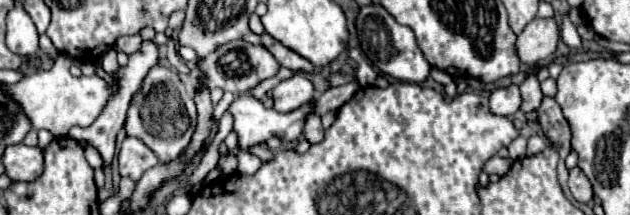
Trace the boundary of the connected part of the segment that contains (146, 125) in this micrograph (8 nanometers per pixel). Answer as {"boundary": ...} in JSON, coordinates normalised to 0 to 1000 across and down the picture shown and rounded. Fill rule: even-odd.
{"boundary":[[[256,298],[243,307],[224,400],[224,428],[211,447],[202,558],[198,558],[198,614],[202,633],[221,642],[230,679],[237,679],[256,753],[271,753],[290,698],[300,679],[300,651],[313,586],[313,502],[306,447],[294,419],[294,391],[287,381],[284,344],[271,316],[262,316]]]}

